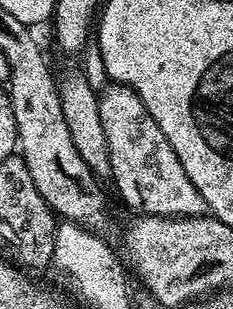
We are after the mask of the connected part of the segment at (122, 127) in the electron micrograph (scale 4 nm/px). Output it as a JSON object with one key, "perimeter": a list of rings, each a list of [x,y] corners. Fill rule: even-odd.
{"perimeter":[[[106,85],[99,94],[99,120],[103,120],[103,132],[107,136],[107,152],[111,152],[111,182],[117,185],[122,200],[137,210],[133,212],[141,216],[158,214],[179,218],[195,218],[206,213],[199,188],[187,180],[187,172],[183,172],[183,164],[179,164],[179,156],[175,156],[167,136],[163,136],[163,128],[151,120],[151,112],[147,112],[143,100],[139,100],[134,90],[129,86]]]}

